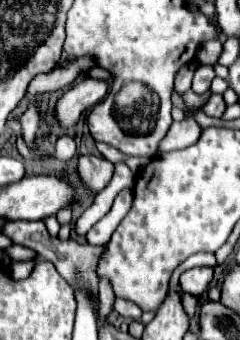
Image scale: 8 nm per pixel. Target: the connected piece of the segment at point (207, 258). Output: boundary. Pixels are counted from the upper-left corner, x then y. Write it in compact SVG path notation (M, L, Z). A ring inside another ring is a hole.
M199 252L197 254L194 254L190 257L188 257L174 272L172 273L172 276L170 278L170 283L169 283L169 290L177 290L179 287L179 277L180 275L194 267L215 267L217 264L215 255L210 252Z

